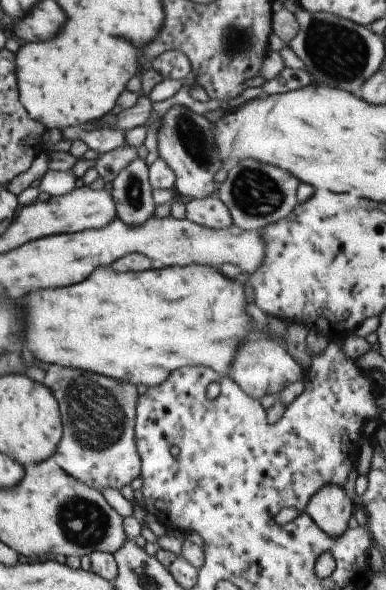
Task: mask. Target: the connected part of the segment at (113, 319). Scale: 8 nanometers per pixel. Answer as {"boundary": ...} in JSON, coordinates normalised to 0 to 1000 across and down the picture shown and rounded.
{"boundary":[[[487,449],[479,453],[399,453],[376,459],[350,463],[303,463],[293,458],[275,458],[267,453],[249,453],[223,475],[212,475],[207,481],[187,481],[171,488],[145,488],[145,492],[98,492],[88,498],[73,498],[62,505],[62,539],[67,539],[67,559],[62,559],[62,583],[57,583],[57,597],[62,603],[93,607],[104,614],[124,614],[124,617],[155,617],[155,620],[176,620],[176,624],[202,624],[202,627],[223,627],[223,631],[244,631],[244,634],[264,634],[264,637],[285,637],[295,644],[311,647],[352,651],[373,651],[391,656],[433,642],[433,637],[466,620],[518,620],[547,624],[570,637],[585,639],[601,617],[601,603],[611,597],[611,586],[622,576],[632,576],[637,566],[658,563],[653,542],[632,532],[632,485],[622,478],[591,475],[562,453],[539,449]]]}

